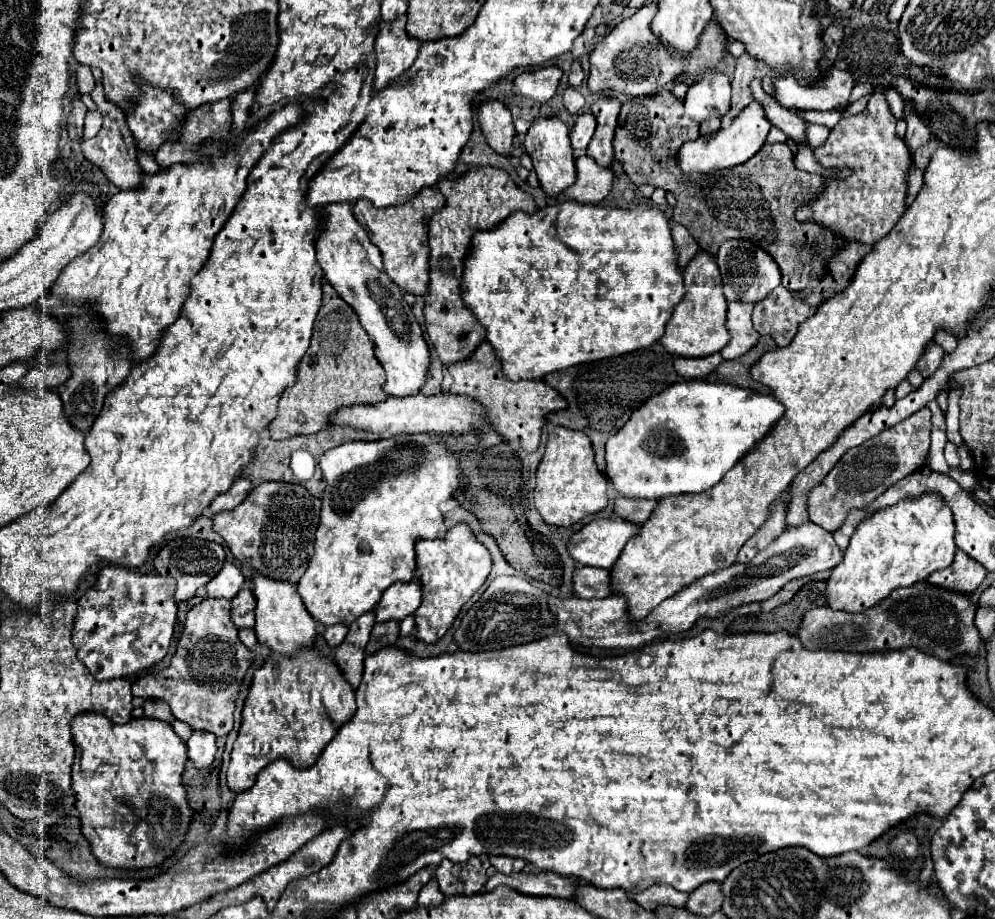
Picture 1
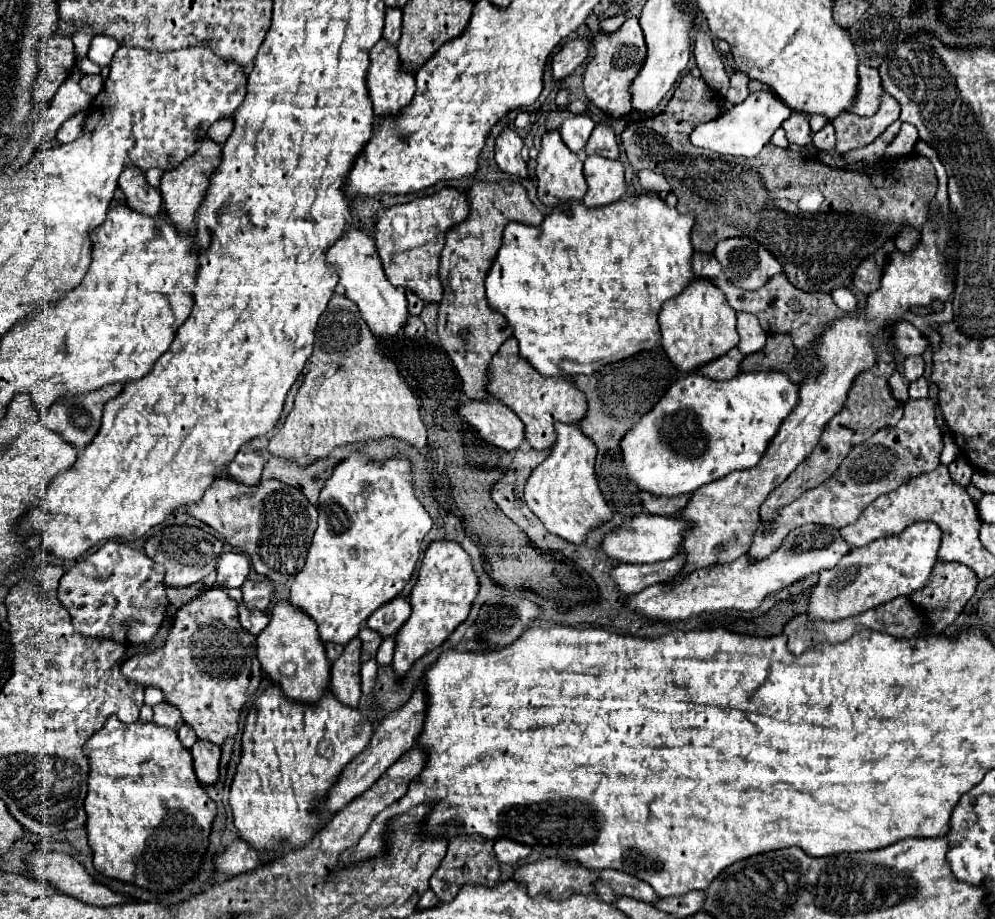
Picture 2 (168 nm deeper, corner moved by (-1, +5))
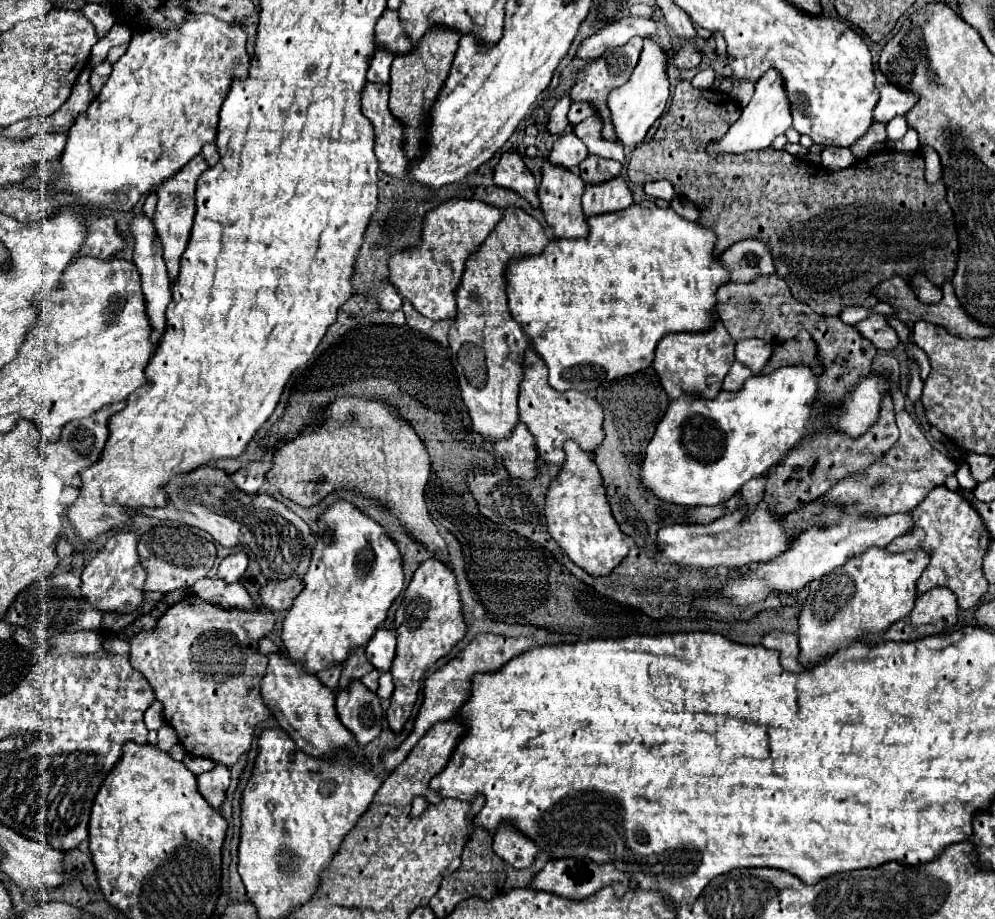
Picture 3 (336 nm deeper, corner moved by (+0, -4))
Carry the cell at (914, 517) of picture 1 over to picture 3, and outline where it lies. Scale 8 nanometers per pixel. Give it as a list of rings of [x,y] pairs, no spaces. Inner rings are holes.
[[[886,548],[868,550],[836,568],[824,578],[812,580],[810,594],[802,606],[798,618],[798,640],[800,640],[800,662],[804,666],[818,664],[826,656],[850,646],[854,640],[862,640],[864,632],[878,636],[890,628],[898,618],[912,612],[918,590],[916,582],[928,566],[930,558],[926,550],[908,550],[892,554]]]

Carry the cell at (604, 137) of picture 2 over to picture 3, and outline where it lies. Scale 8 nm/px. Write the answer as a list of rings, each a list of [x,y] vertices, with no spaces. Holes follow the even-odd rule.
[[[588,154],[588,158],[580,164],[580,178],[584,182],[604,182],[608,178],[614,178],[618,176],[622,170],[622,164],[616,162],[616,160],[606,160],[606,158],[600,158],[600,156],[594,156],[594,154]]]

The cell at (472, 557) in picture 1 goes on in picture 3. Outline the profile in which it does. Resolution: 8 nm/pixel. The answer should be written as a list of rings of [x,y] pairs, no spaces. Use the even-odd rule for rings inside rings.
[[[428,558],[418,566],[418,570],[414,572],[414,578],[404,594],[404,602],[396,612],[394,628],[398,634],[396,658],[390,668],[392,678],[394,678],[394,692],[392,692],[386,714],[388,714],[390,728],[400,732],[404,722],[410,718],[412,706],[418,700],[420,680],[422,680],[424,672],[438,658],[446,656],[458,644],[458,640],[462,640],[466,634],[458,580],[450,566],[442,564],[436,558]]]

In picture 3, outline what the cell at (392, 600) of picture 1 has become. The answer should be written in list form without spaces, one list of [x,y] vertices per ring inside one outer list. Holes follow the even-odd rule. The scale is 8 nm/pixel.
[[[380,628],[366,644],[366,656],[376,670],[390,670],[396,650],[396,632]]]

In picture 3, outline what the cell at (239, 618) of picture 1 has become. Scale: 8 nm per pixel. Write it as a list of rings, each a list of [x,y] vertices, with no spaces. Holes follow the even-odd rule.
[[[302,578],[272,580],[260,588],[260,600],[262,600],[262,606],[266,606],[268,610],[280,612],[292,606],[292,600],[300,590],[302,590]]]

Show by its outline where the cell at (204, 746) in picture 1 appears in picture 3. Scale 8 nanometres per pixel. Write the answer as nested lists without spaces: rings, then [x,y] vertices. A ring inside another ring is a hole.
[[[216,764],[212,770],[198,774],[198,790],[204,796],[204,800],[212,806],[212,808],[220,808],[220,804],[224,802],[228,784],[230,784],[230,772],[224,764]]]

